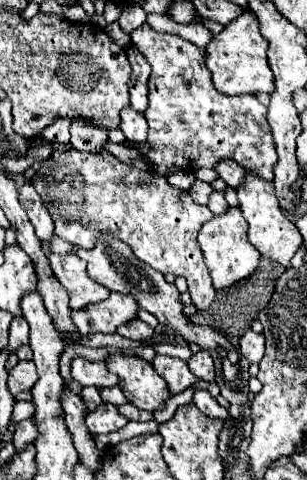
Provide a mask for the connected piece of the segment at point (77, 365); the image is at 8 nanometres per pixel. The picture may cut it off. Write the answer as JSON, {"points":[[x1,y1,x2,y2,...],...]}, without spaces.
{"points":[[75,357,71,361,71,377,85,385,95,385,95,387,113,387,119,385,117,375,107,371,105,361,89,361,85,357]]}

